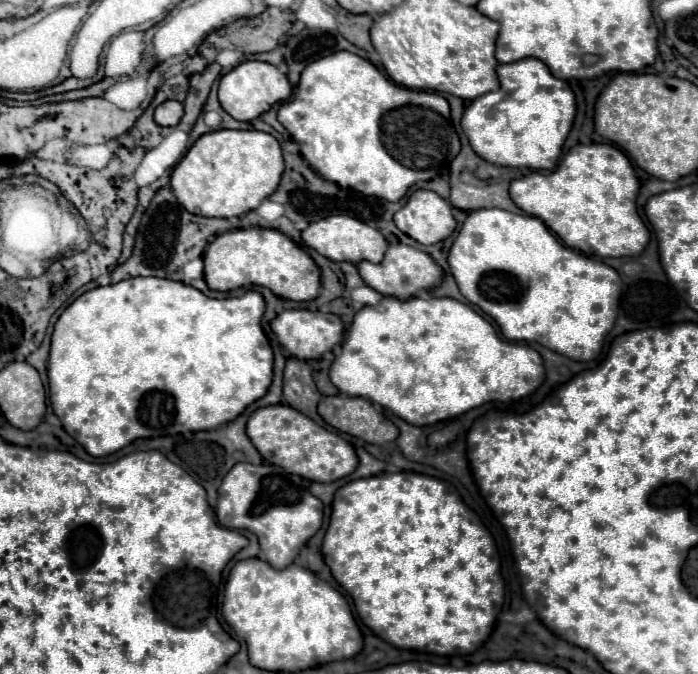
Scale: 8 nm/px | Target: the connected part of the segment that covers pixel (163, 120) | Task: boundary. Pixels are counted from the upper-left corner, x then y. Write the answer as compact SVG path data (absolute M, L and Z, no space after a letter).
M168 100L164 104L160 104L154 112L154 120L160 124L160 126L168 126L168 128L174 128L180 124L184 116L184 106L176 100Z

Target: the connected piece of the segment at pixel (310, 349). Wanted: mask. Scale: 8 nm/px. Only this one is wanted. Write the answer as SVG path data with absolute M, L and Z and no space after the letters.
M284 310L270 322L286 356L298 360L318 360L324 352L334 350L344 338L344 324L336 314L308 314L308 310Z

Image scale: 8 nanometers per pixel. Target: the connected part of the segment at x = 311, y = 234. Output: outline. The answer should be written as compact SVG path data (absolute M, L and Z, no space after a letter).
M328 216L318 222L312 222L302 232L302 240L306 246L314 248L318 254L322 254L334 262L352 262L352 264L358 264L362 260L378 264L384 258L384 252L388 248L386 238L378 230L374 230L368 224L364 224L356 218L350 218L350 216Z

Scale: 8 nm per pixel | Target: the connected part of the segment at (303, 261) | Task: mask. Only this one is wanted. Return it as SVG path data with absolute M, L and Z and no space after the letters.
M272 228L232 230L216 236L204 252L204 280L212 290L220 292L250 284L264 286L276 296L294 302L314 300L320 290L320 270L314 260L286 234Z

